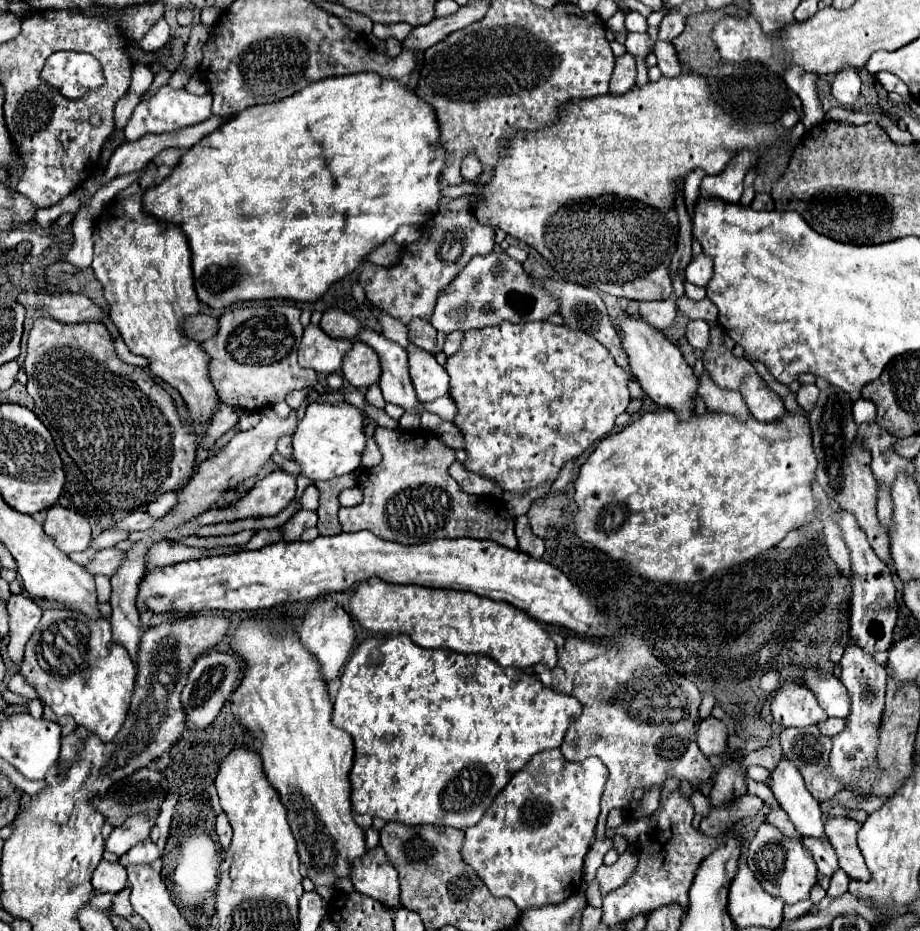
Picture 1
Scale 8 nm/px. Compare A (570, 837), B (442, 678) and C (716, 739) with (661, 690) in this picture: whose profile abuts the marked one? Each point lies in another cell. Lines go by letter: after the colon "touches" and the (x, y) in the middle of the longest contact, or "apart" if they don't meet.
A: touches (603, 789)
B: touches (564, 693)
C: touches (697, 743)

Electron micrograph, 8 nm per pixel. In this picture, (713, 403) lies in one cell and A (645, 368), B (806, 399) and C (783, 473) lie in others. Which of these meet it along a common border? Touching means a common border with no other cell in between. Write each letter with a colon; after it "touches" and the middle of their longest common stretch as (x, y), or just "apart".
A: touches (697, 386)
B: apart
C: touches (729, 413)

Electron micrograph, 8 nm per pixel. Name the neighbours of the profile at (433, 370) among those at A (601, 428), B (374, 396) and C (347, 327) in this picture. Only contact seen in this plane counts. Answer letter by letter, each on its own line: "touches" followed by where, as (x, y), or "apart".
A: touches (449, 379)
B: apart
C: apart

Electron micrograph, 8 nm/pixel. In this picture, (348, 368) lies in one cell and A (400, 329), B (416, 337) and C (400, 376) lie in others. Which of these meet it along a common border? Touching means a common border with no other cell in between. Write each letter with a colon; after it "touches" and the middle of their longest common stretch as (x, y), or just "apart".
A: apart
B: apart
C: touches (375, 354)

